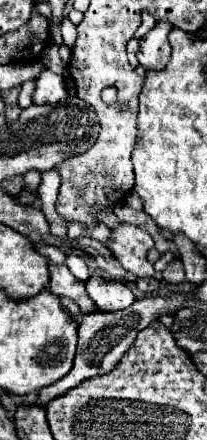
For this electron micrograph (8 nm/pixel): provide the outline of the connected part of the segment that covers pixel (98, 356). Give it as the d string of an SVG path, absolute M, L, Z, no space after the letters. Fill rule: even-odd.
M173 292L169 298L155 296L155 298L135 300L135 304L131 304L129 308L119 310L119 312L91 312L91 314L85 314L83 320L79 322L79 344L77 344L77 354L75 354L75 362L73 362L71 372L65 378L61 378L59 382L55 382L47 388L41 388L37 404L45 406L49 400L53 400L53 396L61 396L61 392L67 392L69 388L75 388L83 380L93 378L93 376L101 376L105 372L111 372L119 364L121 356L129 350L129 346L137 338L139 330L147 328L153 320L157 320L159 314L175 314L183 306L183 302L185 302L185 298L177 292Z

